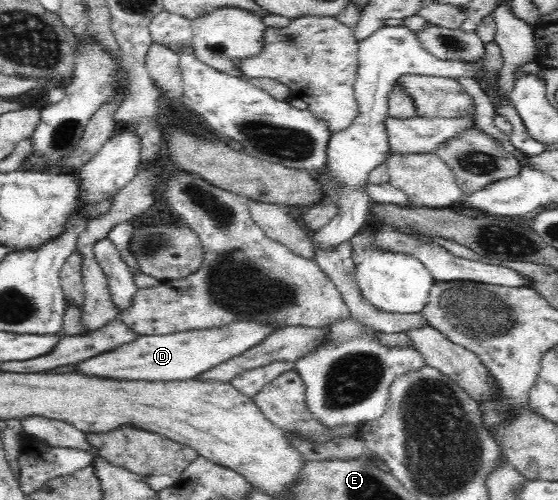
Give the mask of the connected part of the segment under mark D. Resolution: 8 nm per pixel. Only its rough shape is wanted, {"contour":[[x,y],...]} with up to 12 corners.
{"contour":[[256,321],[135,341],[76,363],[117,381],[196,378],[279,327]]}

